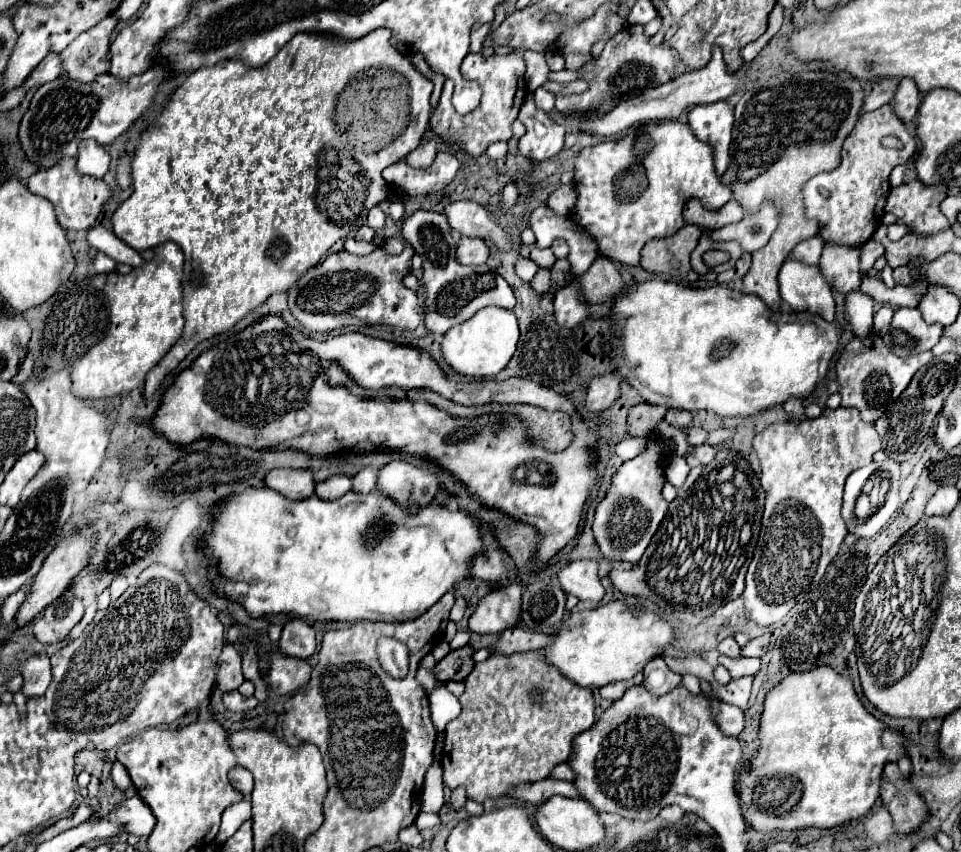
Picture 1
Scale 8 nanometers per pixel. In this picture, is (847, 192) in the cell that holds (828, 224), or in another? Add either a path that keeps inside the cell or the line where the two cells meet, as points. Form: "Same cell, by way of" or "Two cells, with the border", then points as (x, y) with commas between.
Same cell, by way of (833, 207)

